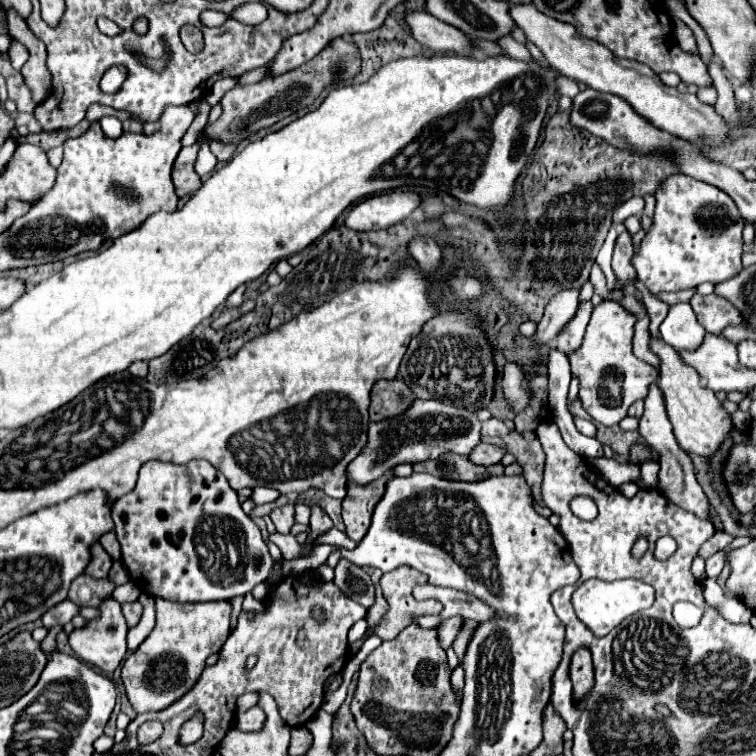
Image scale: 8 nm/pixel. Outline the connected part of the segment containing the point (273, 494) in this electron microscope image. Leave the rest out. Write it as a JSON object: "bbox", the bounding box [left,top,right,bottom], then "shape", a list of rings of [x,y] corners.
{"bbox":[252,486,280,504],"shape":[[[258,486],[254,488],[254,494],[252,494],[254,502],[256,504],[268,504],[268,502],[274,502],[280,498],[280,492],[274,490],[274,488],[266,488],[266,486]]]}

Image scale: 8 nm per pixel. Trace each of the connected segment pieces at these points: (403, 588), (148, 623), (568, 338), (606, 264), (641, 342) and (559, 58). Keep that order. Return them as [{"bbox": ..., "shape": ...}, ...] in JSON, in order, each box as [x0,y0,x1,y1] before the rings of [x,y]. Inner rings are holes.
[{"bbox":[374,565,442,640],"shape":[[[406,565],[382,576],[380,586],[382,586],[382,592],[386,594],[390,610],[384,616],[384,620],[376,626],[374,630],[376,636],[380,636],[382,640],[396,638],[398,632],[408,624],[410,616],[442,612],[442,604],[438,600],[424,600],[424,602],[414,600],[412,596],[414,586],[426,584],[426,582],[428,582],[428,576]]]},{"bbox":[128,592,154,652],"shape":[[[142,592],[142,596],[138,600],[144,606],[144,614],[142,614],[140,624],[136,624],[134,628],[128,630],[128,650],[130,652],[134,652],[148,638],[148,634],[154,628],[154,598],[148,596],[148,592]]]},{"bbox":[554,302,592,356],"shape":[[[586,302],[578,308],[576,316],[560,330],[560,334],[556,336],[554,344],[560,352],[564,352],[566,356],[570,356],[570,352],[574,348],[578,348],[582,344],[582,338],[584,338],[584,330],[588,326],[588,320],[590,320],[590,312],[592,312],[592,304]]]},{"bbox":[595,226,618,289],"shape":[[[611,226],[607,234],[607,237],[604,241],[604,244],[595,259],[595,261],[597,262],[597,264],[600,266],[601,270],[603,271],[607,279],[607,286],[610,289],[614,289],[614,284],[616,284],[616,280],[617,280],[611,268],[611,259],[612,259],[614,245],[615,245],[617,237],[618,237],[618,234],[614,226]]]},{"bbox":[634,316,656,366],"shape":[[[644,316],[642,320],[638,320],[638,324],[634,328],[636,330],[636,334],[634,334],[634,356],[656,366],[656,356],[652,356],[652,350],[648,348],[648,336],[650,336],[648,324],[650,324],[650,320],[648,320],[648,316]]]},{"bbox":[510,4,724,140],"shape":[[[514,4],[510,8],[510,16],[516,22],[516,26],[524,30],[526,38],[542,50],[548,64],[556,68],[562,76],[568,76],[576,82],[584,82],[592,90],[624,98],[642,118],[646,118],[656,128],[672,132],[682,140],[692,140],[692,136],[708,136],[708,134],[716,136],[716,132],[720,132],[720,124],[724,124],[724,120],[722,116],[716,114],[714,106],[702,104],[694,94],[682,94],[676,88],[662,84],[658,74],[654,74],[644,64],[612,56],[612,52],[606,46],[580,36],[572,24],[544,16],[532,4]]]}]

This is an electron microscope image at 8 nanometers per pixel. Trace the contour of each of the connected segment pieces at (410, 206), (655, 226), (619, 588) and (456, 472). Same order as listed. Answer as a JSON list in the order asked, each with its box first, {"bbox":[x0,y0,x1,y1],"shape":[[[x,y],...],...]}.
[{"bbox":[344,190,418,230],"shape":[[[390,190],[356,204],[346,216],[344,224],[352,230],[382,230],[410,216],[418,204],[418,194],[408,190]]]},{"bbox":[634,176,744,294],"shape":[[[670,176],[660,186],[660,192],[656,194],[656,210],[654,210],[652,228],[646,232],[638,256],[634,256],[638,278],[644,282],[644,286],[652,294],[658,294],[662,290],[668,290],[668,292],[692,290],[700,286],[702,282],[720,284],[742,270],[742,262],[740,262],[742,246],[744,246],[742,230],[744,230],[744,220],[728,194],[696,178]]]},{"bbox":[572,580,654,636],"shape":[[[586,580],[578,586],[578,590],[572,596],[572,604],[576,608],[576,614],[596,636],[606,636],[612,628],[616,628],[624,618],[646,610],[654,604],[654,588],[642,580],[616,580],[616,582],[604,582],[604,580]]]},{"bbox":[438,454,504,482],"shape":[[[444,454],[440,458],[440,466],[438,470],[446,472],[446,480],[458,480],[458,482],[478,482],[490,476],[502,476],[504,474],[504,466],[502,464],[494,464],[494,466],[476,466],[472,460],[462,458],[460,454],[454,454],[454,462],[446,464],[448,454]]]}]

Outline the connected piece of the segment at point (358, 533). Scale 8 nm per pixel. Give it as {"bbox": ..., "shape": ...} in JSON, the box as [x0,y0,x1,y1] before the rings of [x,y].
{"bbox":[342,470,396,540],"shape":[[[388,470],[384,476],[370,484],[348,484],[348,494],[342,500],[342,518],[346,524],[346,534],[352,540],[362,540],[368,532],[370,524],[364,524],[364,518],[372,518],[376,502],[384,496],[386,482],[392,480],[396,474],[394,470]]]}

